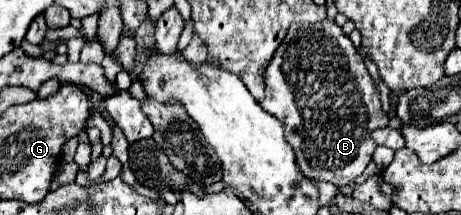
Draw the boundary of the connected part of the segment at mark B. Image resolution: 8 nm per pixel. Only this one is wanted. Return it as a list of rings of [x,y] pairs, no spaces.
[[[324,20],[318,24],[294,24],[290,26],[286,38],[274,52],[274,58],[266,66],[264,72],[264,100],[260,102],[266,112],[278,118],[286,128],[286,140],[290,142],[298,170],[306,174],[310,180],[330,182],[336,188],[342,188],[354,182],[368,162],[372,160],[372,152],[376,144],[372,142],[370,134],[376,128],[388,126],[390,116],[382,110],[378,90],[364,66],[362,56],[354,50],[350,38],[336,26],[332,20]]]

